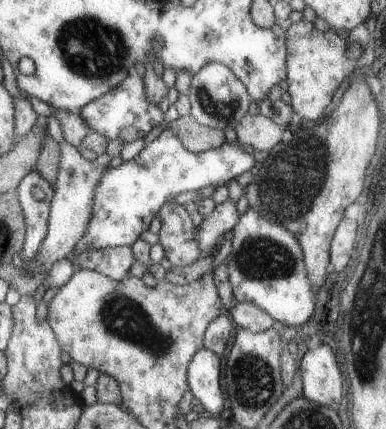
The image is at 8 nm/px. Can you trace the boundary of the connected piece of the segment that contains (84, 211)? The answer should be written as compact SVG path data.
M65 140L61 144L62 159L60 160L60 174L56 188L56 199L53 200L52 216L50 219L50 234L45 240L40 256L33 261L33 265L23 267L22 270L28 272L51 272L51 270L62 259L69 257L89 233L94 219L96 206L96 195L102 178L108 172L109 167L101 166L96 161L87 160L81 154L80 148L73 146L71 142Z

